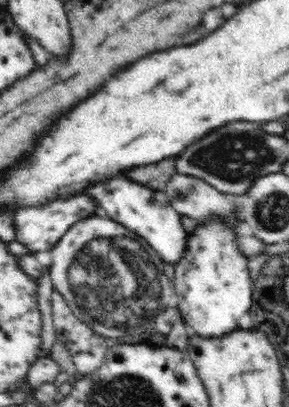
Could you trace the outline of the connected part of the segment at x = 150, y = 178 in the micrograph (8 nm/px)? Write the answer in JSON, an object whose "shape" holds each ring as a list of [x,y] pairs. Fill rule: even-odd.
{"shape":[[[166,158],[156,163],[133,167],[125,171],[124,177],[164,192],[168,180],[177,172],[175,161],[176,158]]]}

